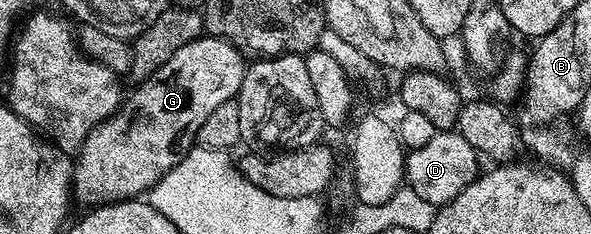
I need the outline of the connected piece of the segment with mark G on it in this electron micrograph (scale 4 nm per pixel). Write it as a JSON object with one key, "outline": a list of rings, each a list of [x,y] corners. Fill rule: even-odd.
{"outline":[[[204,35],[193,43],[187,43],[157,71],[153,71],[145,81],[138,82],[135,94],[126,98],[118,113],[108,121],[102,121],[90,135],[83,140],[73,161],[71,187],[73,197],[83,207],[110,205],[112,201],[130,201],[139,199],[157,184],[167,172],[196,144],[195,136],[201,131],[201,123],[209,119],[215,108],[221,103],[238,98],[243,76],[247,74],[244,54],[224,37]]]}

